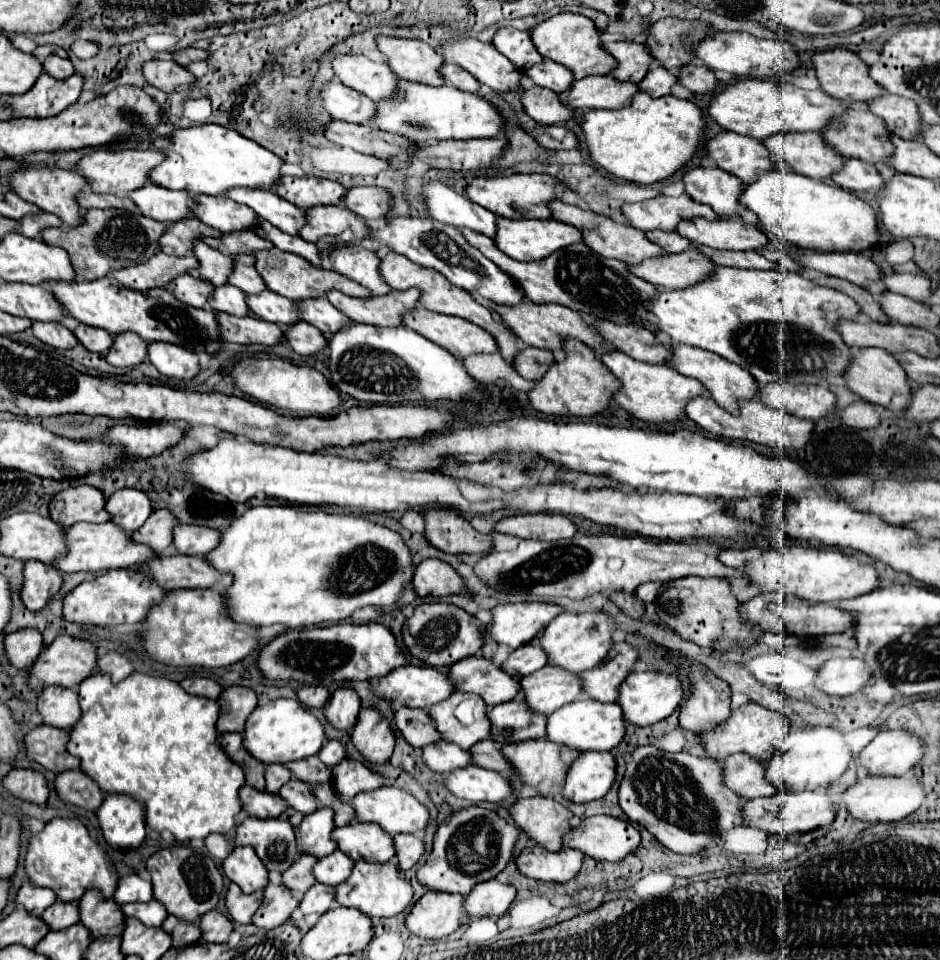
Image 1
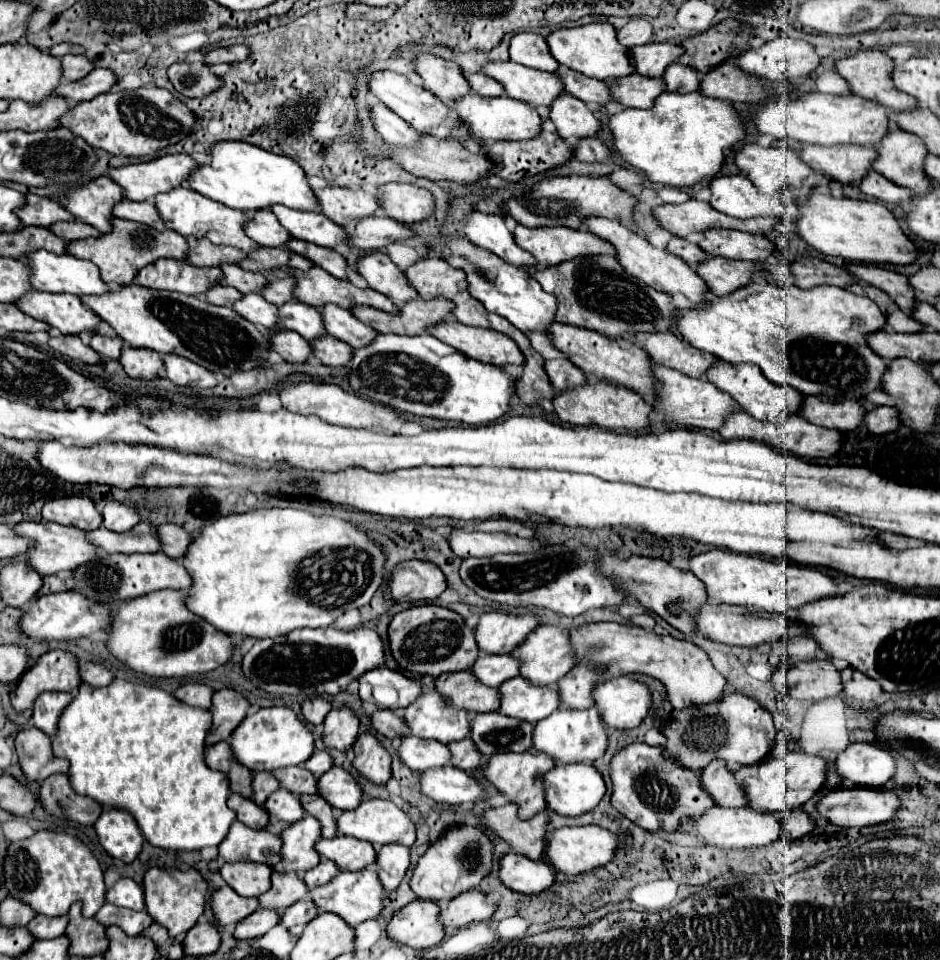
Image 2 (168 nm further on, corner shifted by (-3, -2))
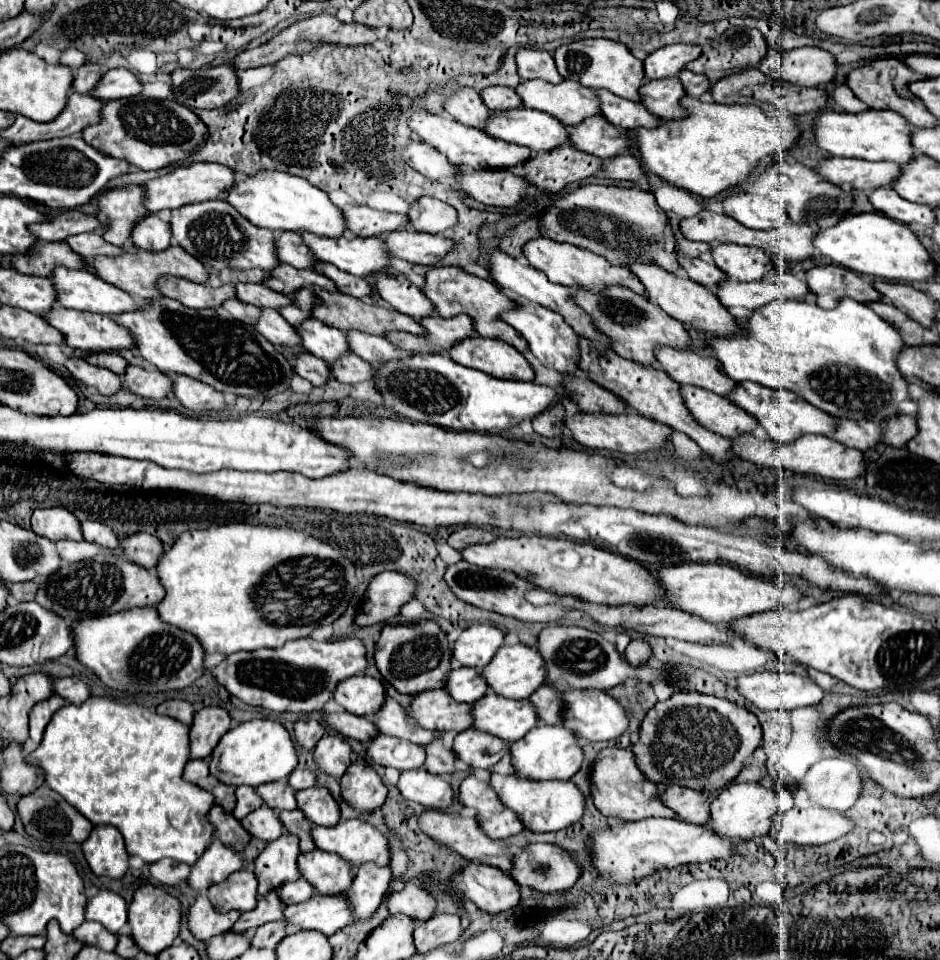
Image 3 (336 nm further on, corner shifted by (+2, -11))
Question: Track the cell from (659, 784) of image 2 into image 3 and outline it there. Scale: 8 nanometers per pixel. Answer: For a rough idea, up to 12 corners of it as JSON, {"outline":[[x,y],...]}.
{"outline":[[601,749],[593,805],[605,817],[675,817],[629,749]]}

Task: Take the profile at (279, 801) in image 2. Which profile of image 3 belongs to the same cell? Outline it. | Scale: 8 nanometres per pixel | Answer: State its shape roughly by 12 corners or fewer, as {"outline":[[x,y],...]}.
{"outline":[[267,805],[241,819],[251,837],[271,843],[283,833]]}

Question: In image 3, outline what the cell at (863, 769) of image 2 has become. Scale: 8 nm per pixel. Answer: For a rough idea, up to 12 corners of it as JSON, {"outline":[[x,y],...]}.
{"outline":[[821,759],[797,789],[817,807],[847,811],[861,795],[847,759]]}

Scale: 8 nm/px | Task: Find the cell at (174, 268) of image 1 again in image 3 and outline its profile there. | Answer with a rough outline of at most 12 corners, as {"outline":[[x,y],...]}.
{"outline":[[163,277],[165,297],[193,309],[219,307],[237,297],[233,285],[213,289],[181,277]]}

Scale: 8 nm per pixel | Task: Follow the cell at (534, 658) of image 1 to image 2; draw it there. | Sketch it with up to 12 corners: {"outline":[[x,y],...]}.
{"outline":[[512,654],[484,656],[472,666],[480,682],[498,688],[520,676]]}

